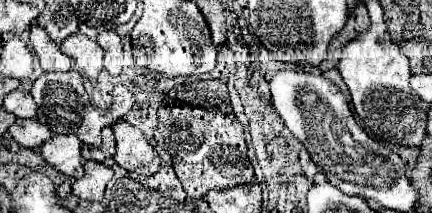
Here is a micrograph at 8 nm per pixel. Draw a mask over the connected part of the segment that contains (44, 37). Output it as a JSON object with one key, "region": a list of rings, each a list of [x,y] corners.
{"region":[[[38,24],[30,26],[30,44],[38,56],[38,62],[42,66],[44,72],[56,72],[56,70],[70,70],[72,68],[72,60],[70,56],[66,56],[56,42],[50,40],[50,36],[46,34],[44,28],[40,28]]]}

